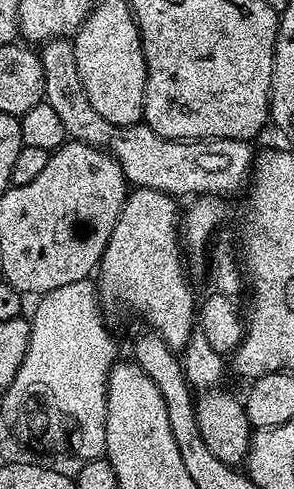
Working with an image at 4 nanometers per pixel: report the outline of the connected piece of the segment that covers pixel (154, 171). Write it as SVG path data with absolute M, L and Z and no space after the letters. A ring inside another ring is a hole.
M55 38L54 40L43 43L39 47L38 53L42 60L42 72L44 73L44 101L48 102L50 108L54 108L54 112L61 117L62 124L66 127L69 139L73 142L85 142L91 146L98 146L100 149L108 151L122 168L124 179L128 181L129 187L154 188L158 192L166 192L173 196L181 196L180 194L188 194L187 196L225 196L224 194L234 193L243 182L245 185L249 181L254 165L254 149L252 150L253 143L251 141L243 142L242 140L230 140L229 138L197 138L194 142L183 142L182 140L170 140L169 138L158 136L158 132L154 132L146 124L137 124L135 126L115 126L114 124L110 124L106 120L102 120L102 116L98 116L98 112L94 112L93 106L90 105L90 100L86 100L86 92L82 88L80 77L78 76L78 60L74 56L74 48L69 39Z

